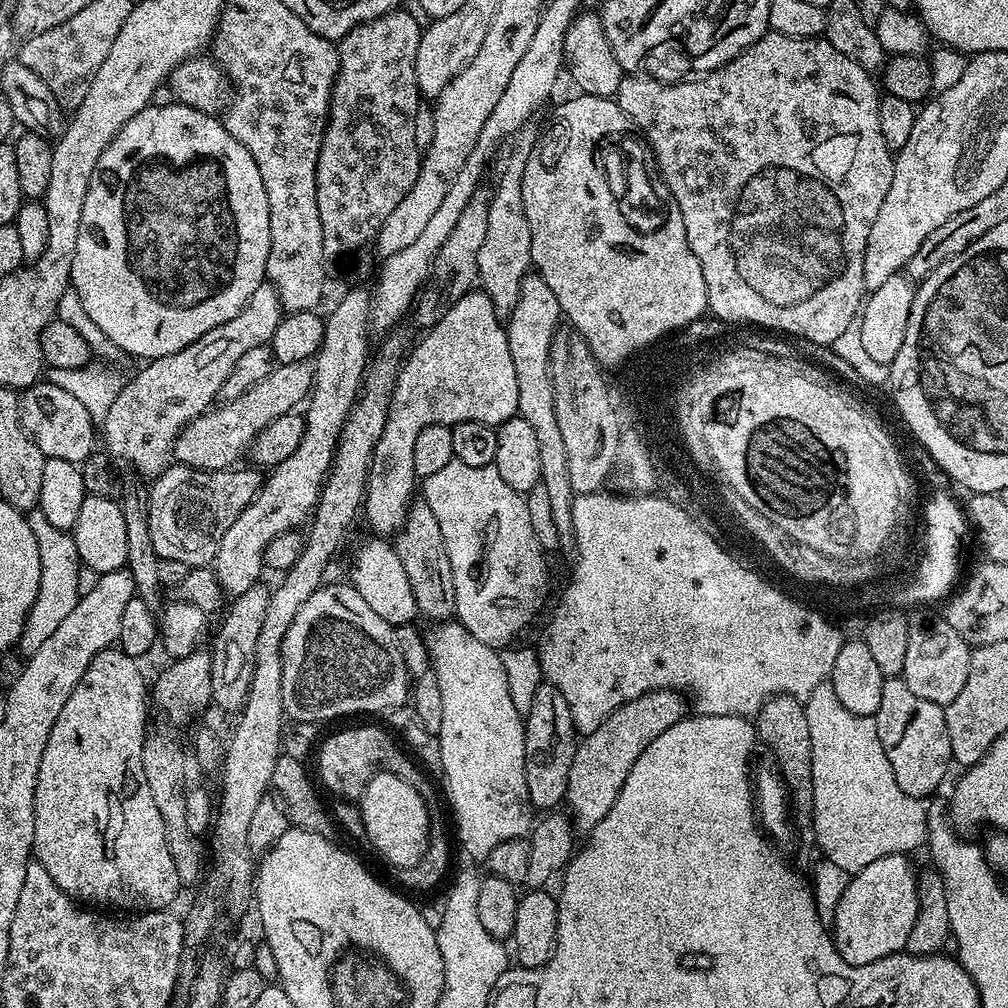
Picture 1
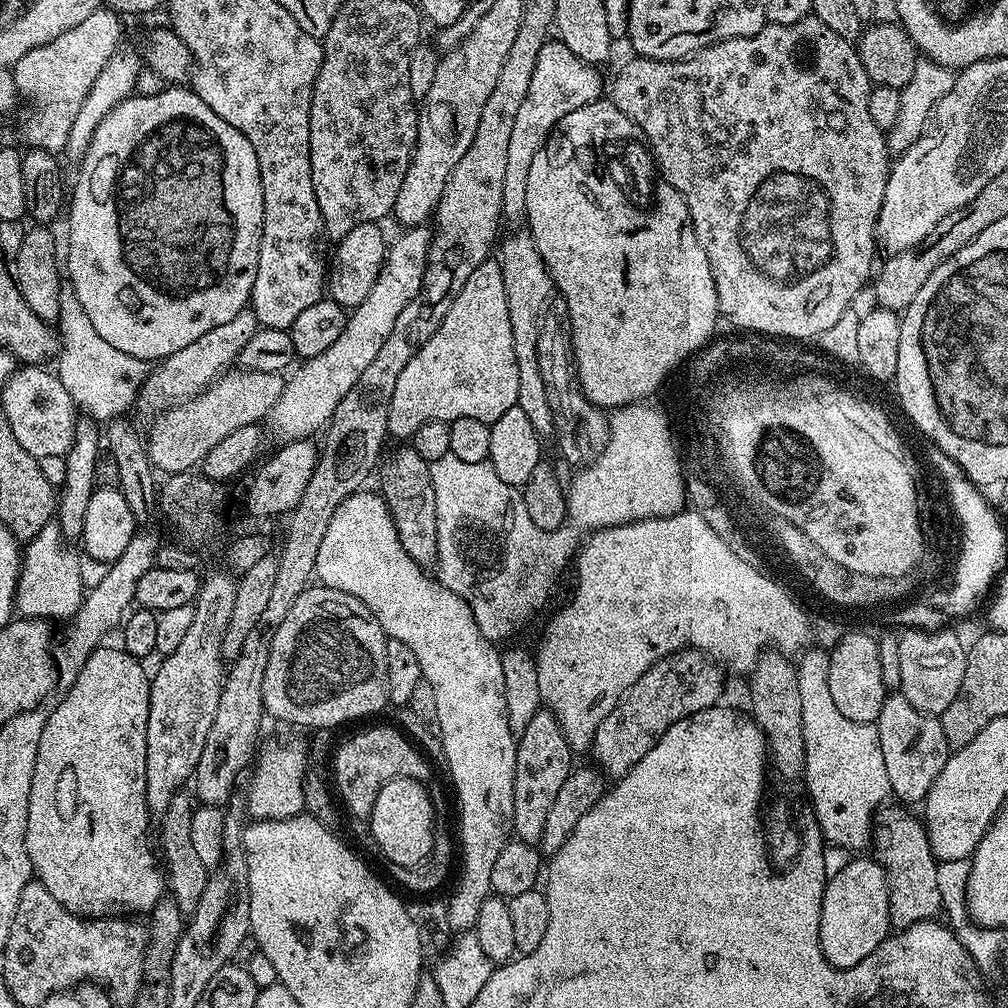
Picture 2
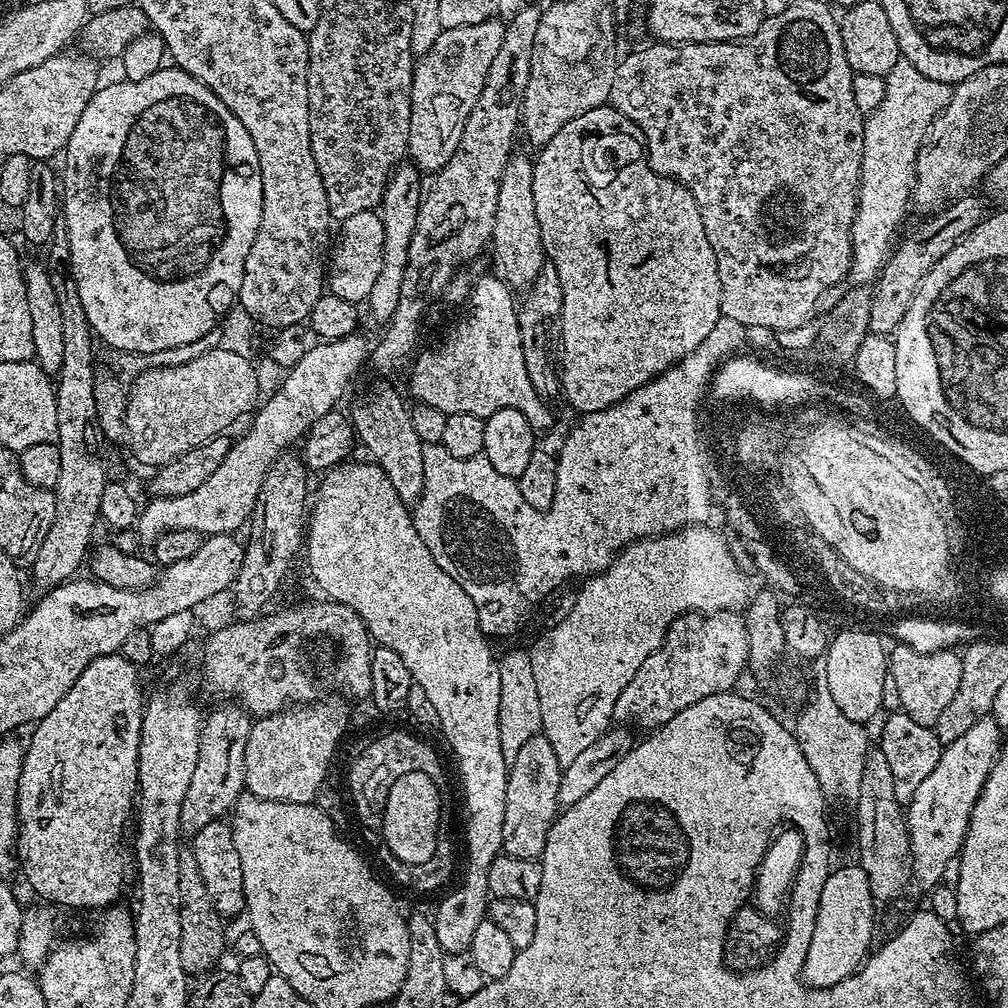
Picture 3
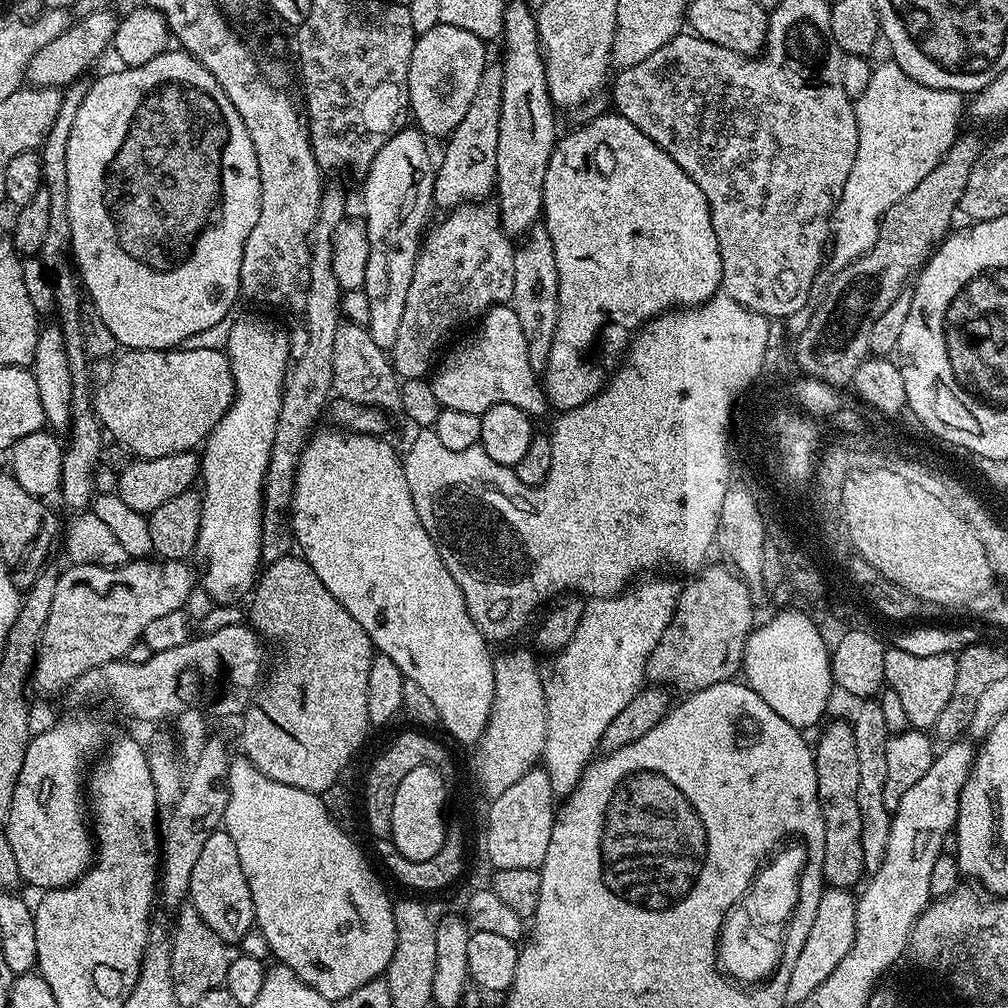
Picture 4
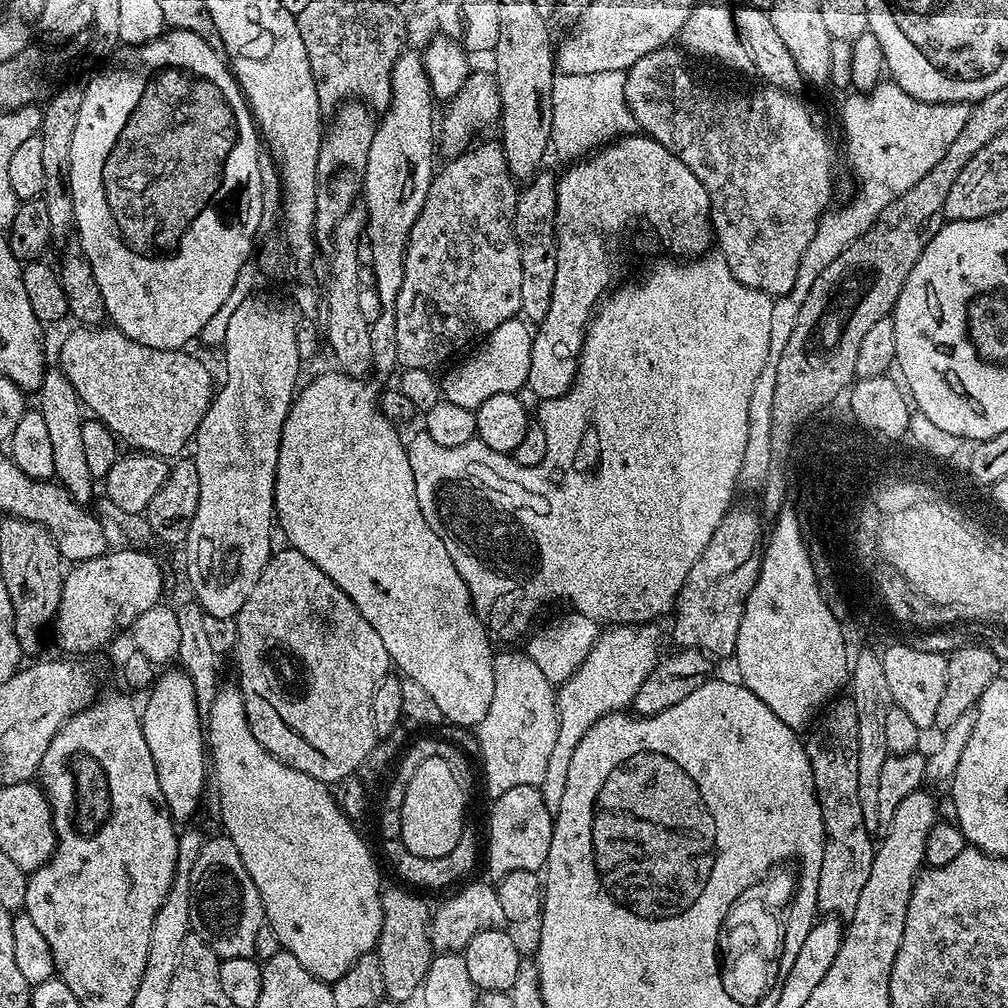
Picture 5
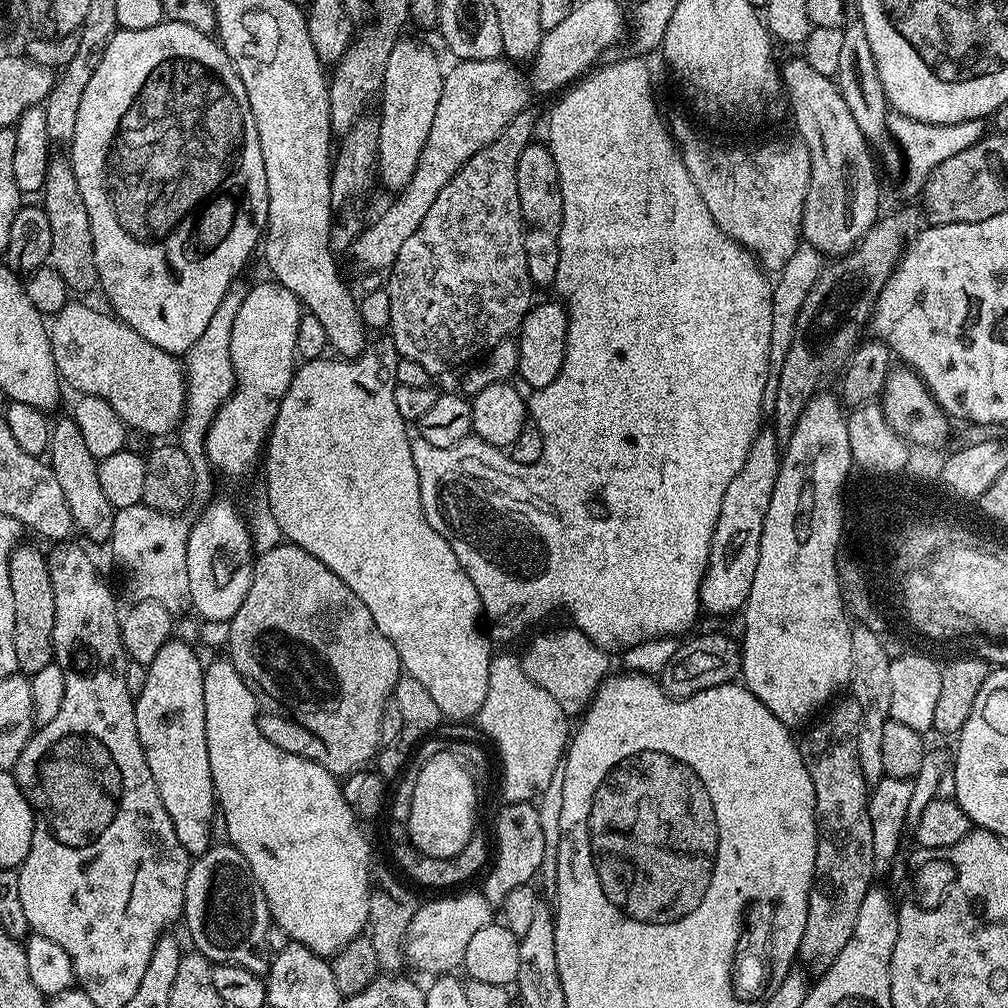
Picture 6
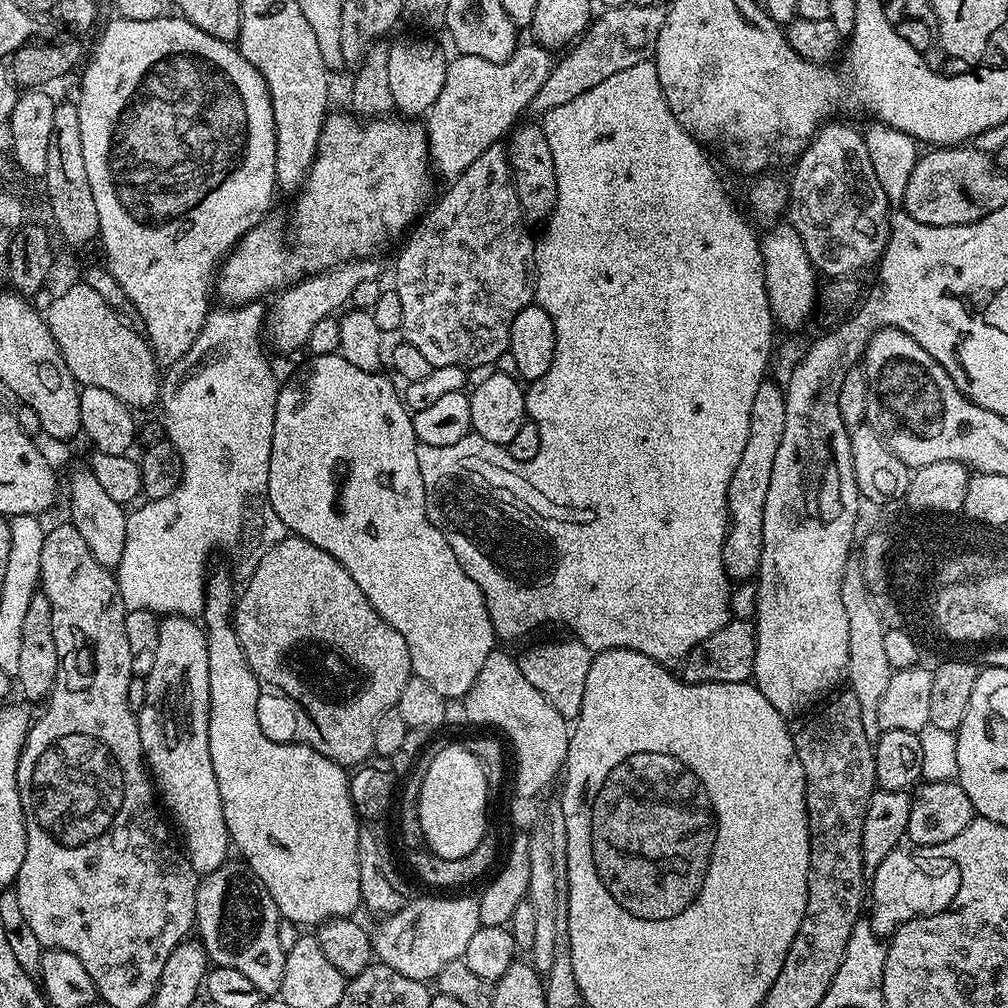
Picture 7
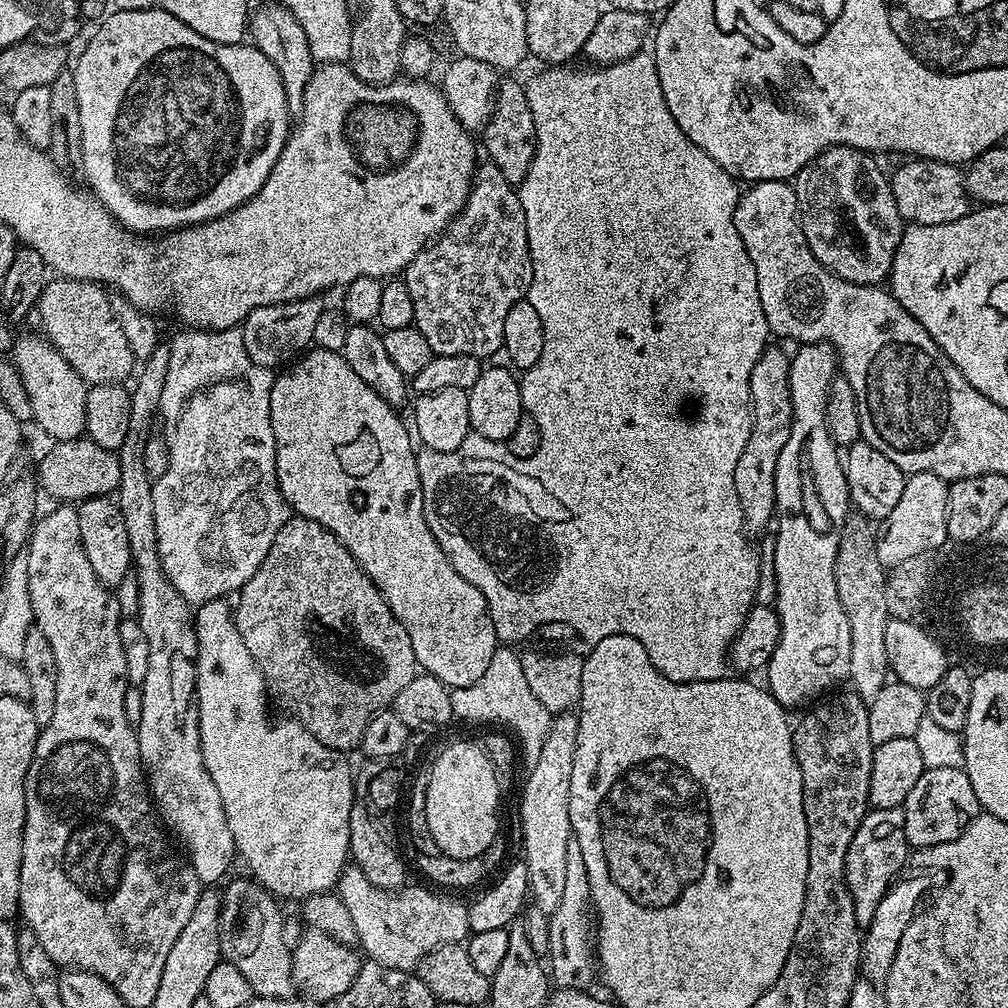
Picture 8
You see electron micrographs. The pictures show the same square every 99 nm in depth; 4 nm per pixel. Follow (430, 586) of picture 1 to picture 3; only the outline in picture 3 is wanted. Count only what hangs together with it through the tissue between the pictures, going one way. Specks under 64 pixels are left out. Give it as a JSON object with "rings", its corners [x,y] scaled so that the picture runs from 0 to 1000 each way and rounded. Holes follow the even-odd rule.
{"rings":[[[377,385],[369,389],[357,401],[357,406],[351,409],[351,429],[361,439],[370,459],[376,461],[387,474],[391,486],[395,486],[395,494],[403,501],[412,501],[421,485],[421,463],[419,450],[421,439],[411,428],[409,406],[406,398],[401,398],[389,385]]]}

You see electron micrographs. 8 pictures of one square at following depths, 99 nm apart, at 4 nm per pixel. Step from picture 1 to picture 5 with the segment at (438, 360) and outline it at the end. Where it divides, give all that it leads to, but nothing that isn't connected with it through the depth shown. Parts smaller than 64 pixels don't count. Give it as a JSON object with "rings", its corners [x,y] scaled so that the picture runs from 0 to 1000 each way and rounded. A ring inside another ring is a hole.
{"rings":[[[519,316],[498,319],[494,327],[479,334],[463,350],[465,353],[457,361],[449,360],[449,365],[438,373],[437,387],[439,396],[450,399],[450,403],[462,403],[470,407],[482,399],[482,395],[490,395],[490,391],[515,390],[523,382],[526,371],[528,331],[529,326]]]}

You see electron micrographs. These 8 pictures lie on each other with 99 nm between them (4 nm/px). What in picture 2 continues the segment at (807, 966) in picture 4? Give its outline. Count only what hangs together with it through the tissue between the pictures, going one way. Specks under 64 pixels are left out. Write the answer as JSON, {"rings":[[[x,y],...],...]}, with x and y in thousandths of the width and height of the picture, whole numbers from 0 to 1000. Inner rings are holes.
{"rings":[[[867,851],[845,853],[838,861],[824,866],[817,879],[815,911],[813,912],[813,938],[815,946],[829,960],[851,958],[883,927],[883,891],[881,872],[877,861]]]}

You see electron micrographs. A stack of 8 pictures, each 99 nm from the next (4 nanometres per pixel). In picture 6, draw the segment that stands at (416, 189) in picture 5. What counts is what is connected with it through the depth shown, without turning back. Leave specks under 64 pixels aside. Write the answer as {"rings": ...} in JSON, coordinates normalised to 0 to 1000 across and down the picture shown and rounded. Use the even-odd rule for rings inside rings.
{"rings":[[[394,40],[391,50],[387,50],[387,58],[383,62],[383,77],[381,86],[377,88],[375,107],[377,111],[377,153],[375,156],[375,179],[385,187],[400,188],[404,187],[407,177],[415,165],[415,157],[419,153],[419,145],[423,145],[423,136],[427,133],[427,125],[431,122],[431,109],[435,109],[435,97],[438,97],[438,85],[442,74],[441,64],[437,64],[433,52],[421,40]]]}

